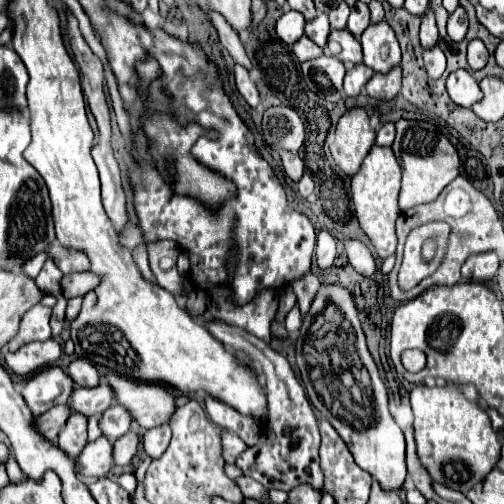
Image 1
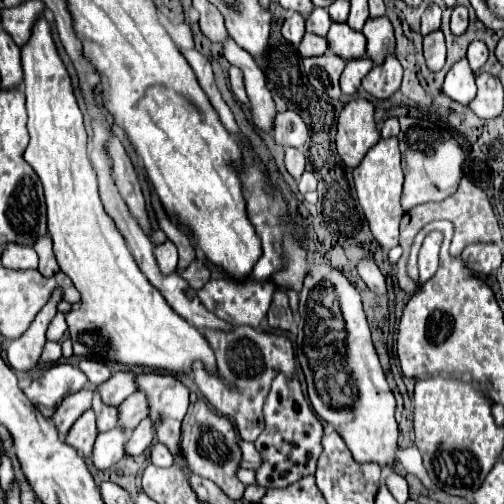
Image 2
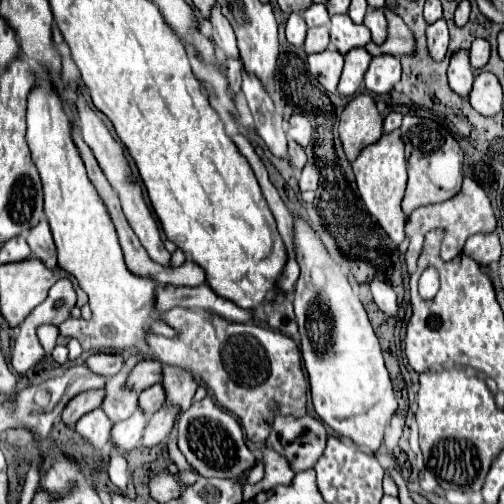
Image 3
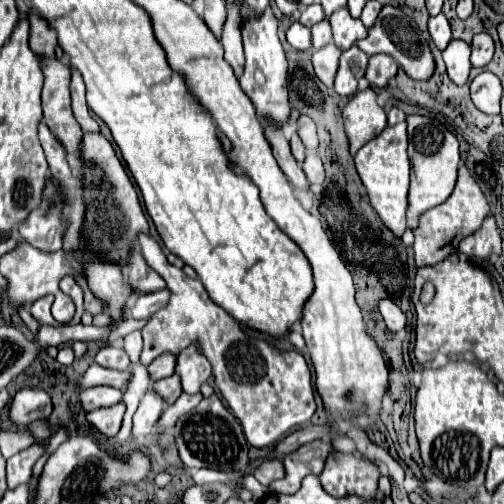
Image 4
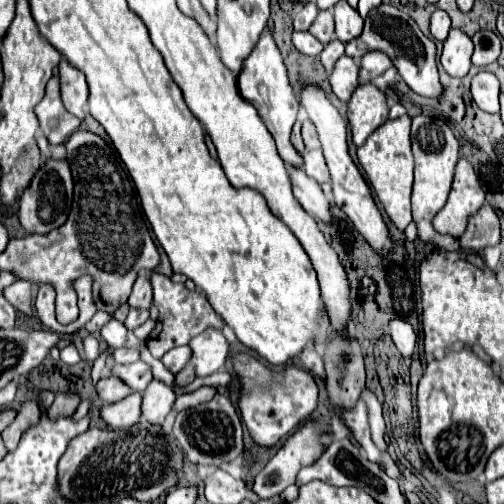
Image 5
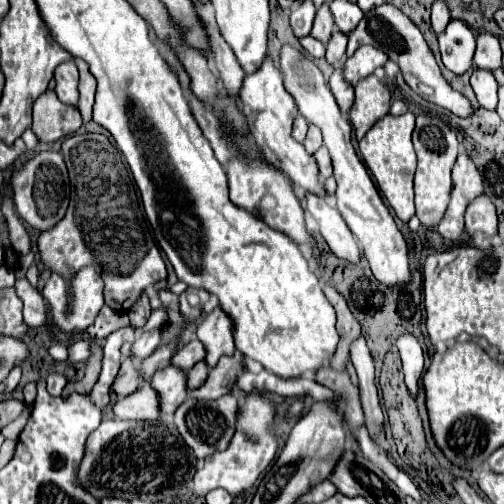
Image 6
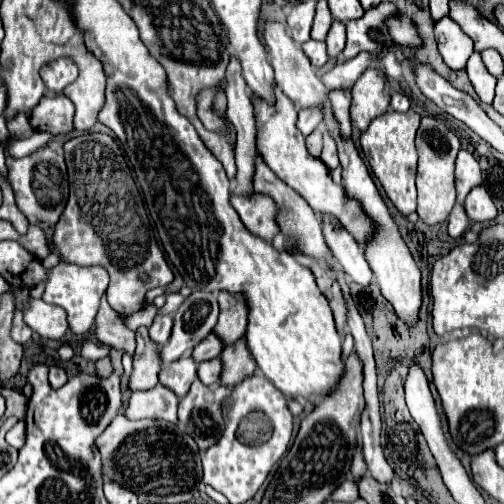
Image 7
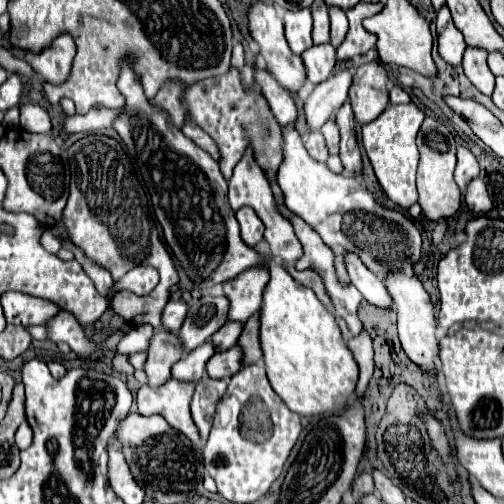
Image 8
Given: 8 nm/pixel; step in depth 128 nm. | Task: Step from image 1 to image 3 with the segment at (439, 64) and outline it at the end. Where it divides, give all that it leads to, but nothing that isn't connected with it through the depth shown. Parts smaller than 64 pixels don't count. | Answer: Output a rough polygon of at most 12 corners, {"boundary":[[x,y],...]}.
{"boundary":[[440,18],[426,30],[432,58],[448,52],[448,26]]}

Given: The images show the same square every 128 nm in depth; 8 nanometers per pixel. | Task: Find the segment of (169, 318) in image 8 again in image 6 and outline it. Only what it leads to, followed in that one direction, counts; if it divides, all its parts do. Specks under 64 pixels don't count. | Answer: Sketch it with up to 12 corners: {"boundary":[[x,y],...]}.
{"boundary":[[162,328],[142,332],[132,356],[144,360],[160,346]]}

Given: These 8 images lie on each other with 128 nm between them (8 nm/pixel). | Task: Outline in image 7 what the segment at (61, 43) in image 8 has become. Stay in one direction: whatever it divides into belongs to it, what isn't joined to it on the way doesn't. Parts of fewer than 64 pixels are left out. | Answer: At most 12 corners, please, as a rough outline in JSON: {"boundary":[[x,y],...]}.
{"boundary":[[72,58],[48,62],[40,72],[44,86],[62,92],[78,78]]}

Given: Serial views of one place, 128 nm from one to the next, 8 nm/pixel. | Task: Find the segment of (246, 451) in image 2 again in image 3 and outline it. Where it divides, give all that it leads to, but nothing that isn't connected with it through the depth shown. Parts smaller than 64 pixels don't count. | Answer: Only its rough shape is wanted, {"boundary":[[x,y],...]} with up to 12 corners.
{"boundary":[[264,448],[266,476],[254,486],[244,486],[244,500],[258,492],[288,486],[294,480],[284,456]]}

